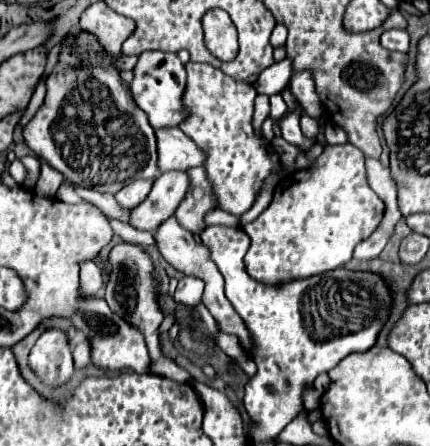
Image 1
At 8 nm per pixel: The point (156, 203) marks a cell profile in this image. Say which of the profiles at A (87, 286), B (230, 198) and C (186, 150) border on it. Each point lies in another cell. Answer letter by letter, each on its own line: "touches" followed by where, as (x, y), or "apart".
A: apart
B: apart
C: touches (174, 170)

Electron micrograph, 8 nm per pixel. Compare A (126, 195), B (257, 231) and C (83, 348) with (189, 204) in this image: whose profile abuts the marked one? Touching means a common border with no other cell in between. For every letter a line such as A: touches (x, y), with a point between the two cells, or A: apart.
A: apart
B: apart
C: apart

